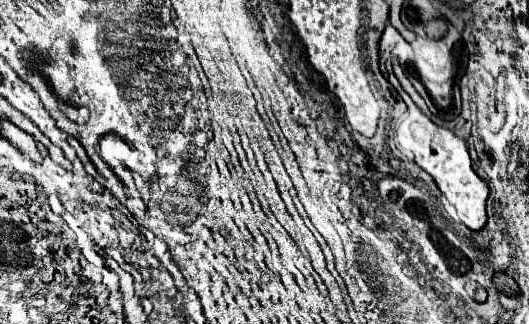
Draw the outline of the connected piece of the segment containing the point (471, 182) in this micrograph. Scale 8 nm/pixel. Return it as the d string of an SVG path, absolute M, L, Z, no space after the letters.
M400 89L400 95L404 97L406 105L408 105L408 113L406 113L406 119L400 123L396 135L398 135L398 141L402 145L402 139L404 135L412 139L412 149L422 149L422 155L416 155L414 153L414 161L416 165L420 165L426 173L430 173L438 185L438 189L442 191L442 195L456 207L458 211L458 217L460 221L472 229L472 231L480 231L484 225L486 225L486 199L488 199L488 185L474 173L472 169L472 163L470 163L470 155L468 155L468 149L466 149L466 143L456 137L452 131L448 129L442 129L438 125L434 125L416 105L414 101Z

